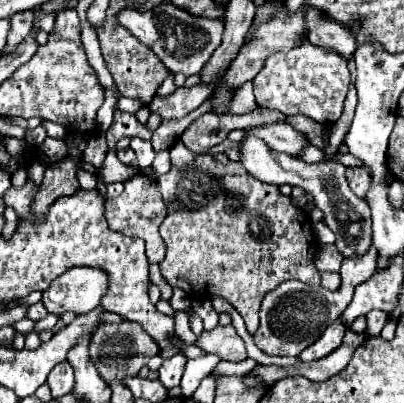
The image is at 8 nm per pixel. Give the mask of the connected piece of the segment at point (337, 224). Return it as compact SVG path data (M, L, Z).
M247 136L241 146L241 164L249 174L253 174L257 180L269 182L269 184L291 184L303 188L325 212L325 224L333 230L337 236L335 246L343 254L343 258L363 256L371 248L371 224L369 224L369 204L355 196L345 180L345 166L339 160L327 160L317 164L305 164L289 154L273 152L271 148L265 148L261 140L253 140L253 136Z

